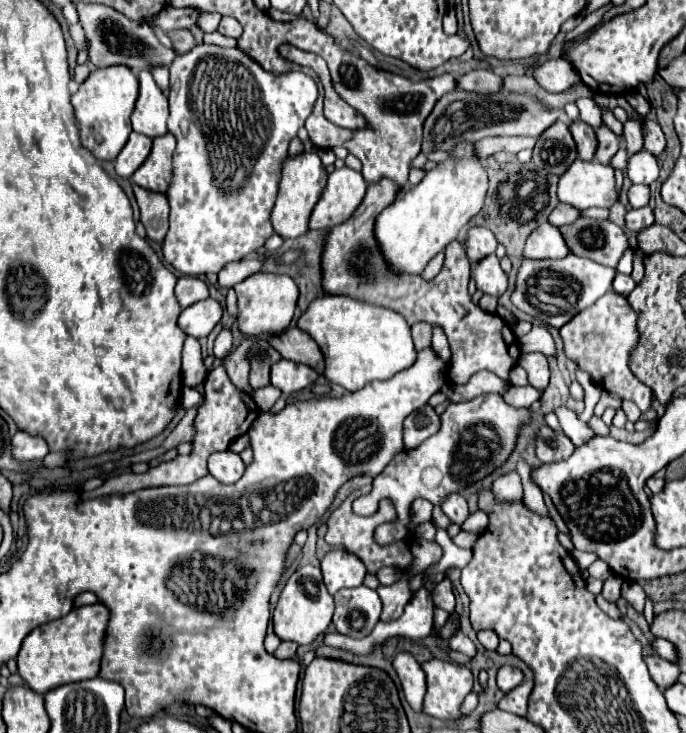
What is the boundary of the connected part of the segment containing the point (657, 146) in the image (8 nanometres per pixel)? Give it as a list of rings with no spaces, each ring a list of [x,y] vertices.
[[[642,118],[642,120],[644,120],[644,128],[646,128],[644,150],[648,150],[654,156],[662,154],[666,150],[666,140],[664,140],[664,134],[662,134],[658,122],[652,118]]]

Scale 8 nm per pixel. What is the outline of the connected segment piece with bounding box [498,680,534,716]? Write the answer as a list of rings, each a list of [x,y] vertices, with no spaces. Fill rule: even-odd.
[[[526,680],[522,682],[518,688],[510,690],[498,704],[500,710],[504,712],[510,712],[510,714],[516,714],[516,716],[526,716],[528,712],[528,698],[530,698],[530,692],[534,688],[534,682]]]

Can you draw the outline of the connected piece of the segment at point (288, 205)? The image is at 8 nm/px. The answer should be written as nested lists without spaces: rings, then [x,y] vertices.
[[[302,152],[294,158],[290,156],[288,162],[284,162],[280,192],[278,192],[274,212],[272,212],[272,226],[274,226],[276,234],[280,234],[282,238],[298,238],[310,230],[308,222],[312,216],[312,208],[316,206],[316,202],[320,200],[320,196],[324,192],[326,178],[328,178],[328,174],[316,152]]]

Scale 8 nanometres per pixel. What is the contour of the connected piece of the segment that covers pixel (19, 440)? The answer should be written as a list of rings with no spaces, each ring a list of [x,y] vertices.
[[[18,430],[12,438],[12,456],[20,462],[42,460],[48,452],[48,442],[42,436],[32,436],[24,430]]]

